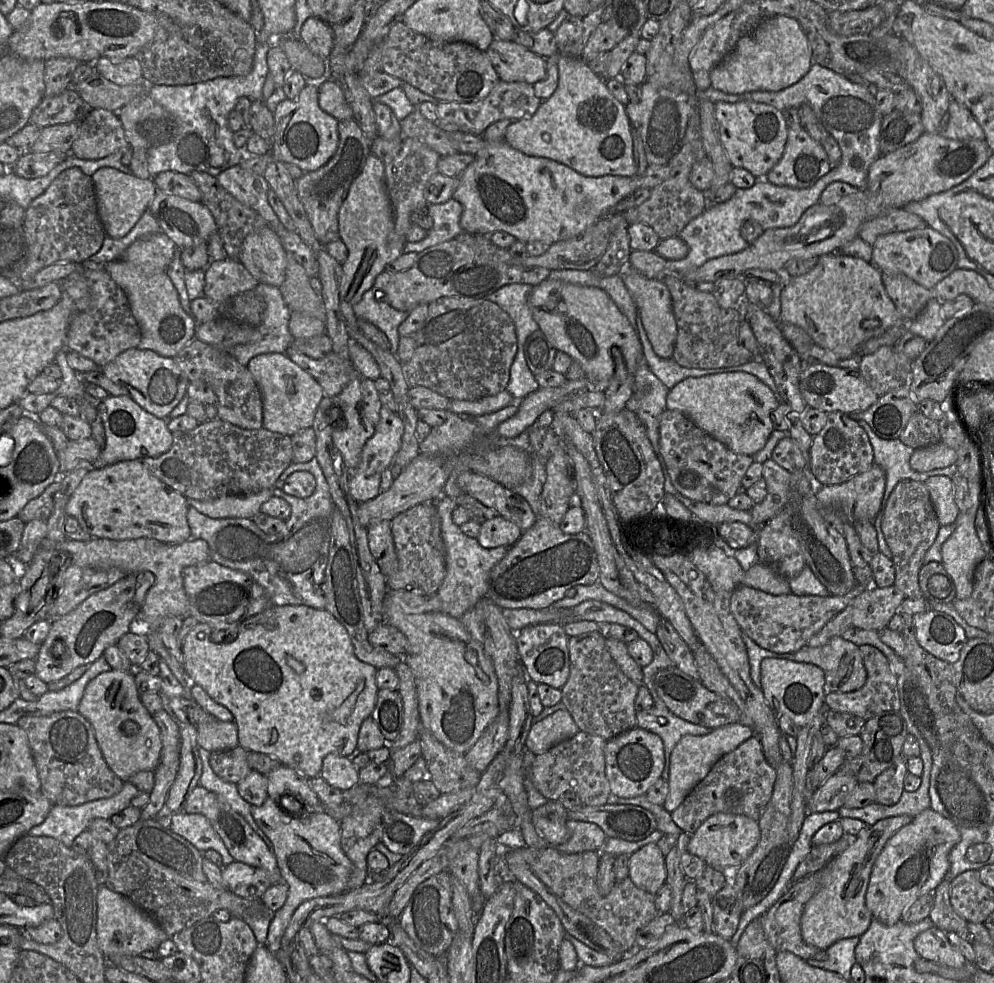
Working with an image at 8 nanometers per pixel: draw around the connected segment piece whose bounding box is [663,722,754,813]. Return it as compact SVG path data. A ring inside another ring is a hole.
M739 722L712 729L707 735L684 736L671 753L669 794L663 804L664 808L670 813L676 810L722 756L735 750L752 736L754 730Z

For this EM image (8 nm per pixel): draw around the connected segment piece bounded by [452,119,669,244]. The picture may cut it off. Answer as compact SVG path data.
M499 120L483 133L485 146L475 154L474 161L459 176L459 185L452 198L463 205L460 226L470 234L490 235L504 231L525 243L536 240L553 244L575 237L606 216L620 200L640 188L652 189L669 177L668 165L648 166L643 174L633 176L587 177L554 160L528 156L505 141L505 132L512 121Z

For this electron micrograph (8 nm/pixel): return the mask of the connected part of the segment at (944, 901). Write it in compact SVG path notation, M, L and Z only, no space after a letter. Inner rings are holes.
M956 876L943 879L935 889L934 904L928 918L932 920L934 927L946 933L955 932L969 938L967 921L954 910L950 902L950 886Z

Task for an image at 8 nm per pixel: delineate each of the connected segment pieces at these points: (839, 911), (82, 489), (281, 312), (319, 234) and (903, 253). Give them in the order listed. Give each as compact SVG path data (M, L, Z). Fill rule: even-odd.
M900 815L868 826L844 852L820 870L821 888L806 903L801 917L801 934L806 943L825 951L838 940L860 937L867 931L873 916L865 904L865 895L873 865L889 839L913 819L909 815Z
M126 460L89 471L68 499L65 513L74 517L92 538L110 540L149 538L165 544L180 544L190 539L187 521L189 507L186 497L153 476L141 460Z
M259 284L255 294L264 302L263 319L258 326L261 340L234 346L230 349L240 364L247 367L249 361L265 353L284 353L294 340L289 331L291 311L278 287Z
M354 119L338 123L339 144L332 158L321 168L304 172L298 166L286 163L289 173L295 179L296 190L307 216L314 228L316 237L323 244L340 239L338 213L353 181L362 172L370 153L369 141Z
M915 228L878 236L873 245L870 262L882 273L904 274L932 290L938 282L958 268L958 252L950 239L933 228Z

